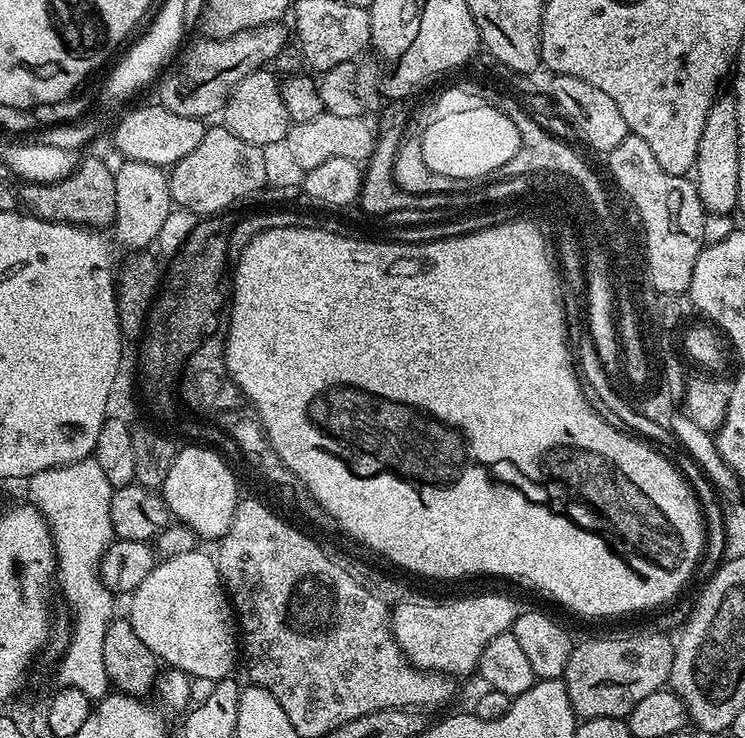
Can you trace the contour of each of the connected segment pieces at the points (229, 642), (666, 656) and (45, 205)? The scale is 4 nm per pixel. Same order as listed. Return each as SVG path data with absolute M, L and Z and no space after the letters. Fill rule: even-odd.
M197 550L190 554L178 554L161 559L150 574L146 574L146 582L138 586L135 592L131 593L132 609L126 613L126 619L129 624L134 626L134 634L146 642L146 646L156 655L157 661L163 662L168 668L177 668L178 671L184 672L189 678L197 676L198 678L212 678L215 681L222 680L233 675L232 667L238 664L238 621L234 615L234 609L231 600L228 599L227 592L224 591L224 583L220 580L220 571L216 568L216 561L211 555L208 556L203 550Z
M651 630L640 632L637 636L604 636L601 640L584 640L573 647L570 662L566 662L563 674L564 691L567 692L572 708L577 717L590 718L627 718L634 706L646 698L646 694L654 694L659 688L668 684L668 675L672 673L672 663L676 653L673 637L667 631Z
M84 157L75 169L57 182L23 183L17 193L17 201L46 221L58 221L60 224L79 224L81 227L106 228L115 221L117 212L117 186L115 171L94 157Z

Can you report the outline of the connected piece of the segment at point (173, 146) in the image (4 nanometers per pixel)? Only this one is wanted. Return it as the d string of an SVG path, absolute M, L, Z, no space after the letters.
M152 102L145 108L136 108L133 112L125 111L115 122L114 129L116 133L113 134L112 140L116 143L117 150L124 155L125 161L137 160L167 169L182 158L186 158L186 154L190 154L190 150L194 150L194 146L202 142L206 124L203 119L174 114L158 102Z

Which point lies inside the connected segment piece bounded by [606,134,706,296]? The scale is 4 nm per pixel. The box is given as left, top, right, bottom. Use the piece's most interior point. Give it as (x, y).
(671, 205)

